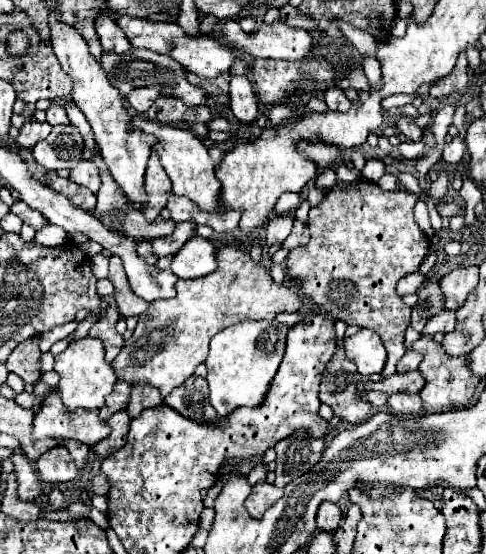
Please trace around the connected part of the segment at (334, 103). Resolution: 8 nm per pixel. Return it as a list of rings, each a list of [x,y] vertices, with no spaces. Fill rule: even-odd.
[[[335,85],[325,87],[325,103],[331,111],[347,111],[351,107],[351,101],[345,97],[345,93],[341,89],[337,89]]]

